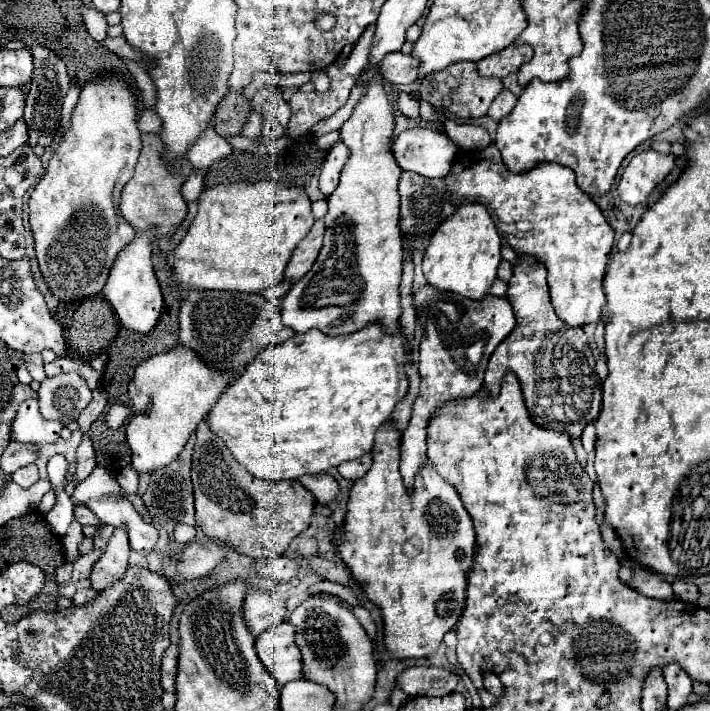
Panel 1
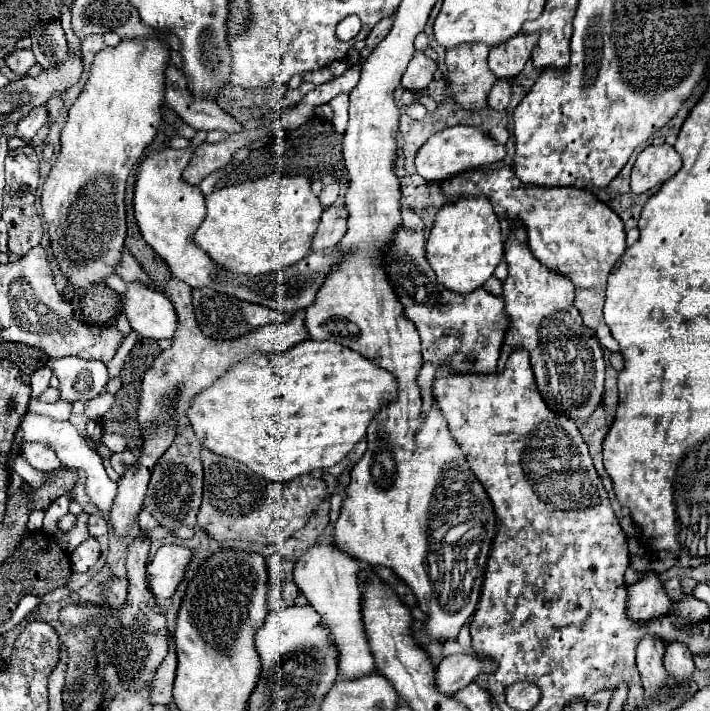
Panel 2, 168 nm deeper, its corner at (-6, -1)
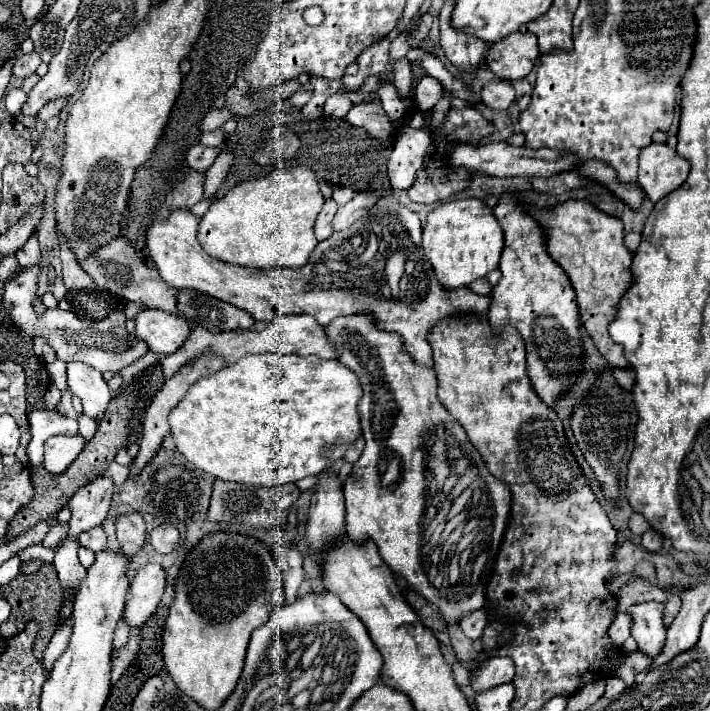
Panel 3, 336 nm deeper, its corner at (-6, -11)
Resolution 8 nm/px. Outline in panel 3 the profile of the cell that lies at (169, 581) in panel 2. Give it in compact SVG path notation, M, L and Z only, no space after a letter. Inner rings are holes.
M156 563L138 569L126 593L126 605L124 605L126 625L140 627L156 611L164 591L164 579L166 579L164 569Z

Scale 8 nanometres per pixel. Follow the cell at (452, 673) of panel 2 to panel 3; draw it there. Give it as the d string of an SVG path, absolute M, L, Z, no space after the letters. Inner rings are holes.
M490 657L486 663L470 675L470 683L476 691L492 689L514 679L514 661L506 657Z

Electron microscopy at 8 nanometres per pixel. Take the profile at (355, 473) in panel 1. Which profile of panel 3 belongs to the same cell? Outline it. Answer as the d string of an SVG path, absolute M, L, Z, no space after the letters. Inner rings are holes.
M360 435L360 437L358 437L358 439L348 447L344 459L350 461L350 463L356 463L358 457L360 457L360 453L362 453L362 449L364 449L364 439L362 439L362 435Z

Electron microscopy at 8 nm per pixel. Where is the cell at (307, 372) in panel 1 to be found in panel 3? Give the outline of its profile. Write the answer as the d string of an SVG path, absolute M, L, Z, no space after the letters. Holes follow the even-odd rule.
M262 353L242 357L236 365L198 379L170 411L168 423L178 453L198 469L222 481L274 487L318 475L342 461L346 449L360 435L358 399L362 397L356 375L340 361L322 361L314 355Z

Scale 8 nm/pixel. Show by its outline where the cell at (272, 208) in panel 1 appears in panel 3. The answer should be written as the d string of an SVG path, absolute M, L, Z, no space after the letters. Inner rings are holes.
M296 165L288 169L276 169L268 177L252 179L232 187L222 199L212 201L210 209L202 217L198 239L202 247L226 263L254 267L254 269L298 269L308 263L310 253L318 245L314 237L314 221L324 205L324 195L320 193L316 175L306 165Z

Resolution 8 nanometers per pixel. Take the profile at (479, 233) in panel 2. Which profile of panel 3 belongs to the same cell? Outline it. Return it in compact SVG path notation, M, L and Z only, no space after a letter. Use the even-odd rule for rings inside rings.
M456 199L456 201L442 203L442 205L438 205L436 209L432 209L432 211L428 213L426 225L422 227L422 247L424 247L424 255L430 259L438 281L440 281L442 287L446 287L446 289L466 287L466 285L470 285L474 279L486 277L492 269L498 267L500 253L502 253L502 245L504 245L502 229L500 229L500 225L498 225L492 209L490 209L482 199Z

